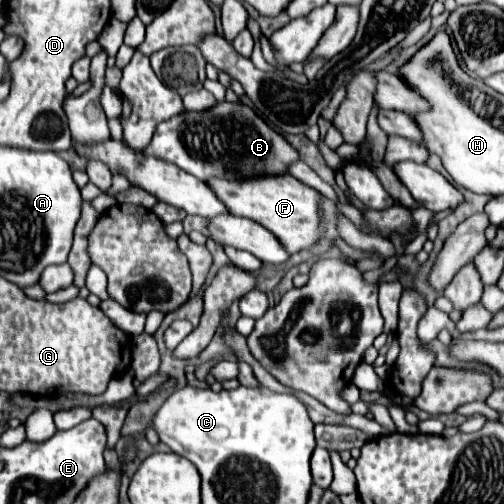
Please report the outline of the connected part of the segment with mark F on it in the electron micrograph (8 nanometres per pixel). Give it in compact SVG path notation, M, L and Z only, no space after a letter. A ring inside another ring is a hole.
M290 174L284 176L262 176L260 180L206 180L208 186L212 186L212 192L224 200L224 206L234 216L250 218L258 224L262 224L266 230L270 230L280 244L284 244L284 250L298 252L302 248L312 246L318 236L324 232L322 212L320 212L320 200L322 196L296 180Z

